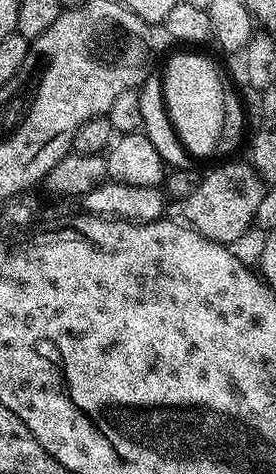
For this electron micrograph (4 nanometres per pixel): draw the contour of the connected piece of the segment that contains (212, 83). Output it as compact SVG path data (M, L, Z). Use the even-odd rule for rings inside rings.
M175 54L163 70L163 102L167 105L167 118L179 137L179 142L195 158L207 158L219 149L221 124L225 120L225 83L219 70L203 54Z

